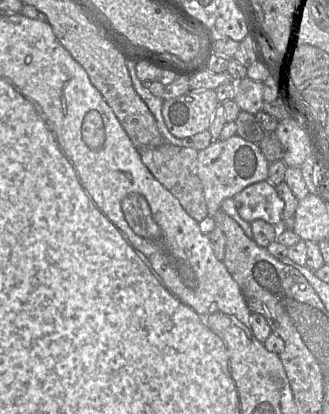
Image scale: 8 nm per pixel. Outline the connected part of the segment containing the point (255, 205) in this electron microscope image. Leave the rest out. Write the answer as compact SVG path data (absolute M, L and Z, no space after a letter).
M268 181L252 184L234 196L241 218L248 223L263 220L278 229L284 229L282 213L284 201L276 191L276 185Z

